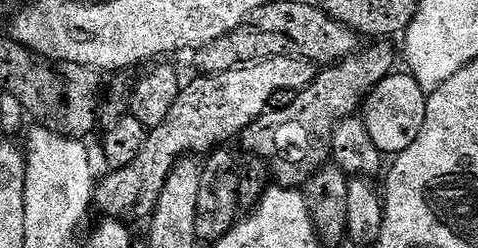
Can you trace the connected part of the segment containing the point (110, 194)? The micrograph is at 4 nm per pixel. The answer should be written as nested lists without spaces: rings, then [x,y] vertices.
[[[276,56],[266,60],[257,60],[254,64],[244,64],[242,68],[232,68],[226,72],[220,72],[214,76],[204,74],[198,75],[198,80],[193,80],[190,84],[186,83],[182,87],[181,93],[175,98],[175,106],[167,113],[167,118],[159,122],[146,135],[143,142],[143,150],[139,150],[139,155],[135,157],[135,162],[131,166],[114,168],[108,174],[110,176],[100,177],[99,183],[93,190],[93,201],[96,211],[97,208],[105,218],[114,220],[124,220],[134,222],[133,220],[144,221],[153,215],[155,206],[159,202],[159,194],[163,192],[163,186],[171,174],[171,170],[176,166],[179,160],[192,157],[193,152],[208,154],[214,148],[228,145],[229,139],[240,137],[247,126],[251,126],[261,115],[269,108],[271,94],[275,90],[291,90],[298,93],[306,88],[315,75],[314,65],[307,60],[300,60],[297,56]]]

